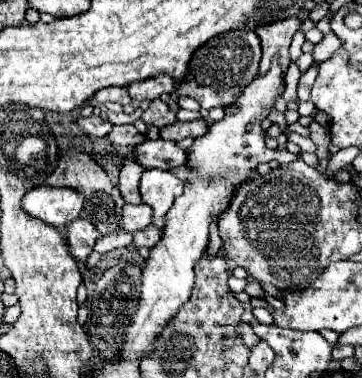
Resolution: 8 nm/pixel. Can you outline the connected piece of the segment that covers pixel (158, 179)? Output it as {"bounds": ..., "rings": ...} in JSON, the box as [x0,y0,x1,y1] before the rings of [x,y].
{"bounds":[139,170,183,226],"rings":[[[145,170],[139,182],[141,202],[153,208],[153,226],[165,226],[165,214],[173,206],[173,200],[183,192],[183,180],[179,180],[173,172],[161,170]]]}

